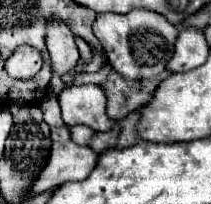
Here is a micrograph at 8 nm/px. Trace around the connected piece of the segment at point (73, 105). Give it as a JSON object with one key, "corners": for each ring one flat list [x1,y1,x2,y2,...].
{"corners":[[71,85,65,87,57,99,67,125,87,125,95,131,105,131,117,123,105,111,107,97,101,85]]}

